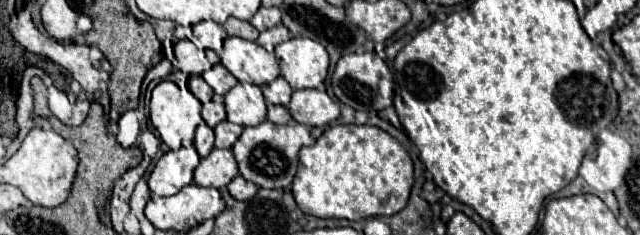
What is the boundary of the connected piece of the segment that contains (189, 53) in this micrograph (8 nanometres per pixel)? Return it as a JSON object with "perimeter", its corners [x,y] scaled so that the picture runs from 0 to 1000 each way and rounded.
{"perimeter":[[[295,170],[253,179],[253,217],[275,298],[292,319],[314,319],[344,264],[344,247],[331,213],[317,221]]]}

